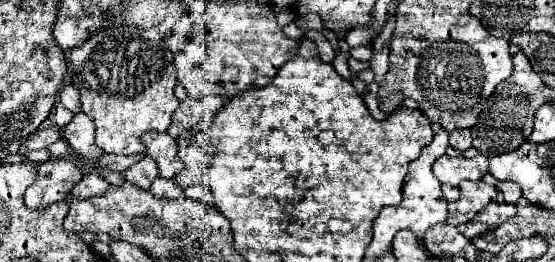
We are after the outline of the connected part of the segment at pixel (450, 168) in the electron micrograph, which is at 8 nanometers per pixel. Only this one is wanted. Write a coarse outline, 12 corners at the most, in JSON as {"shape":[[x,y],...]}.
{"shape":[[443,155],[433,163],[441,183],[459,187],[487,173],[487,157]]}

